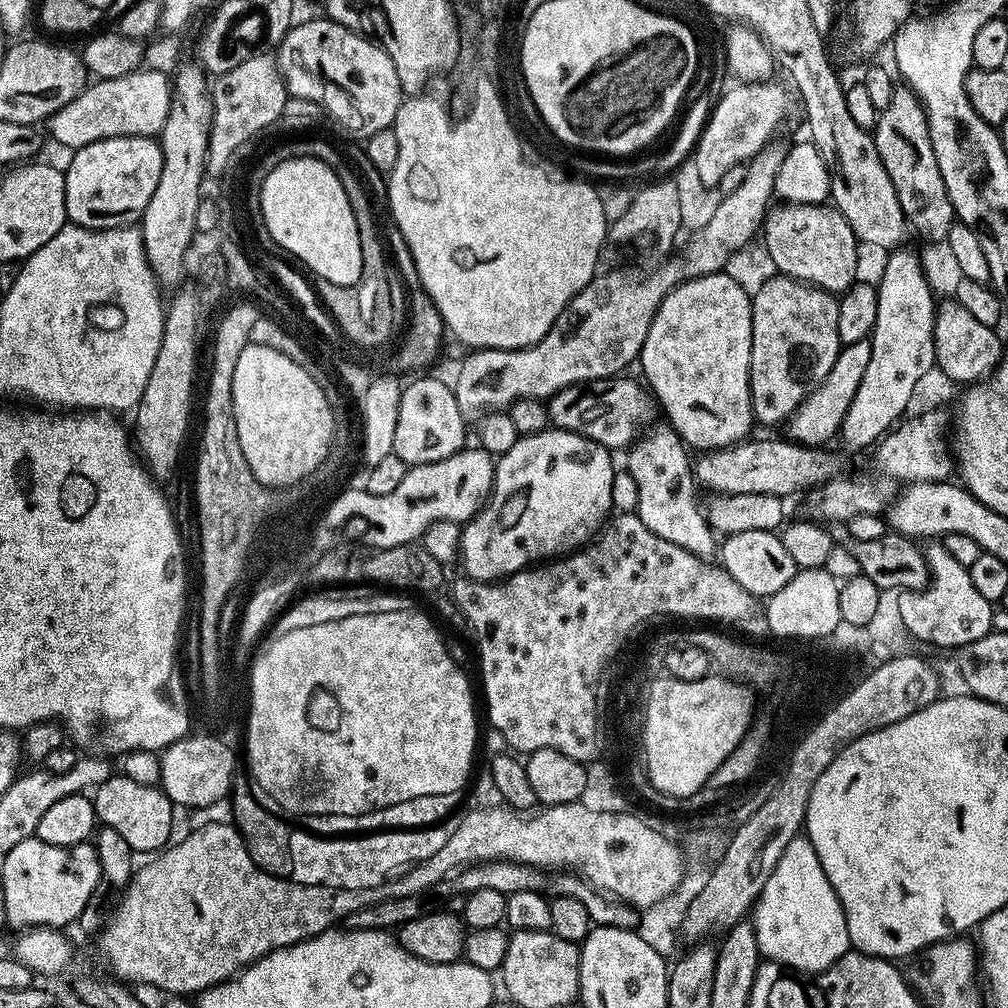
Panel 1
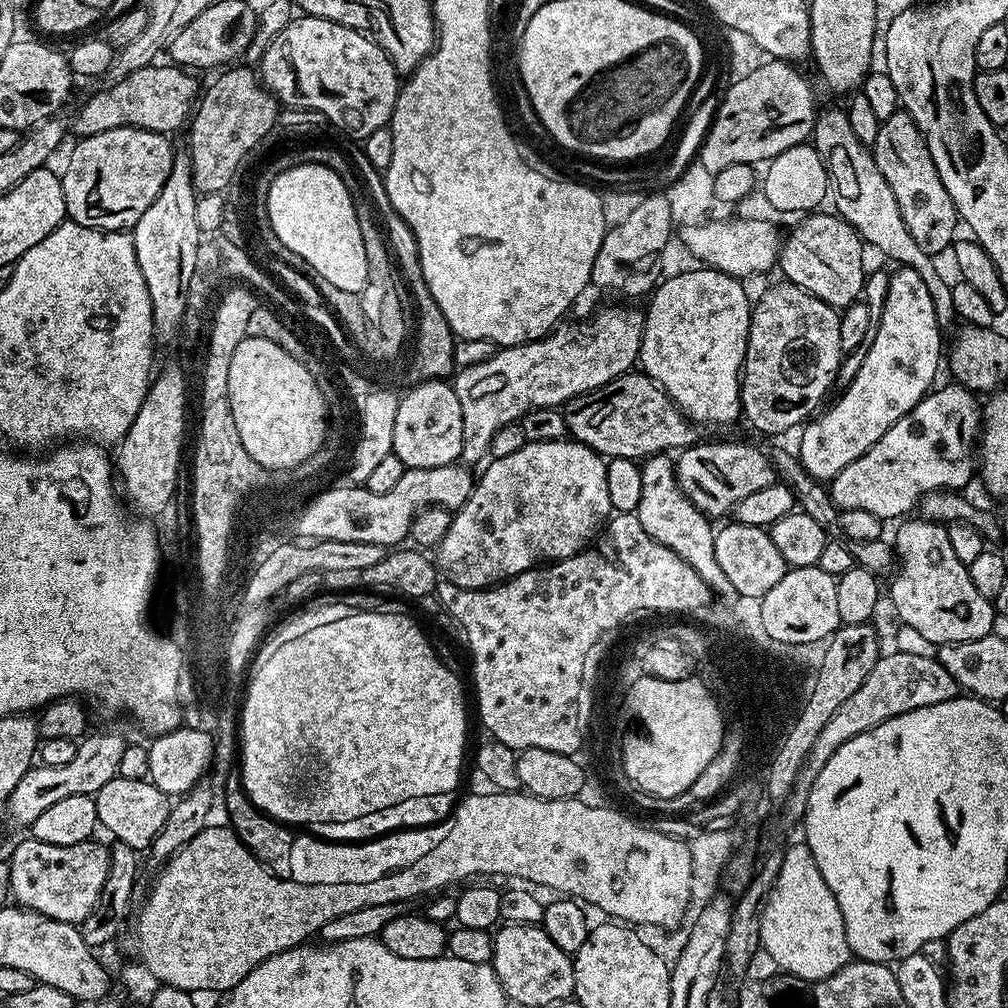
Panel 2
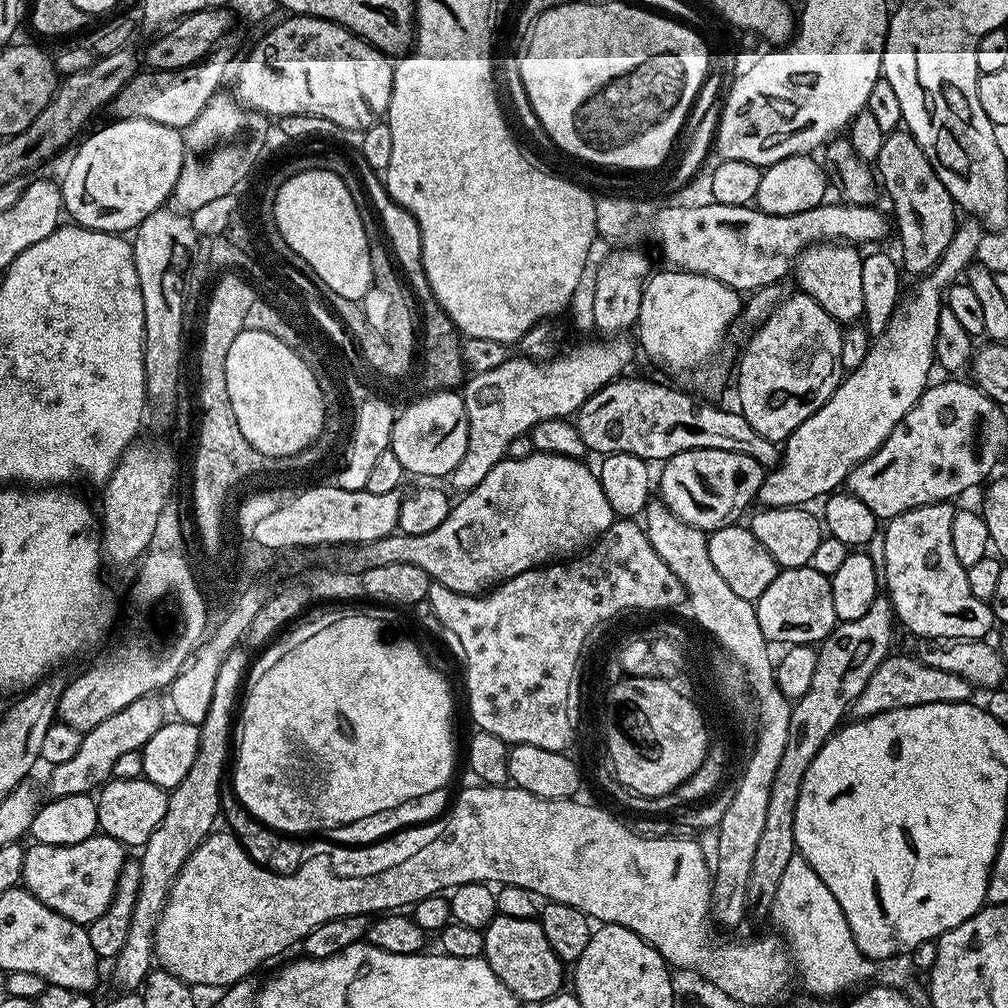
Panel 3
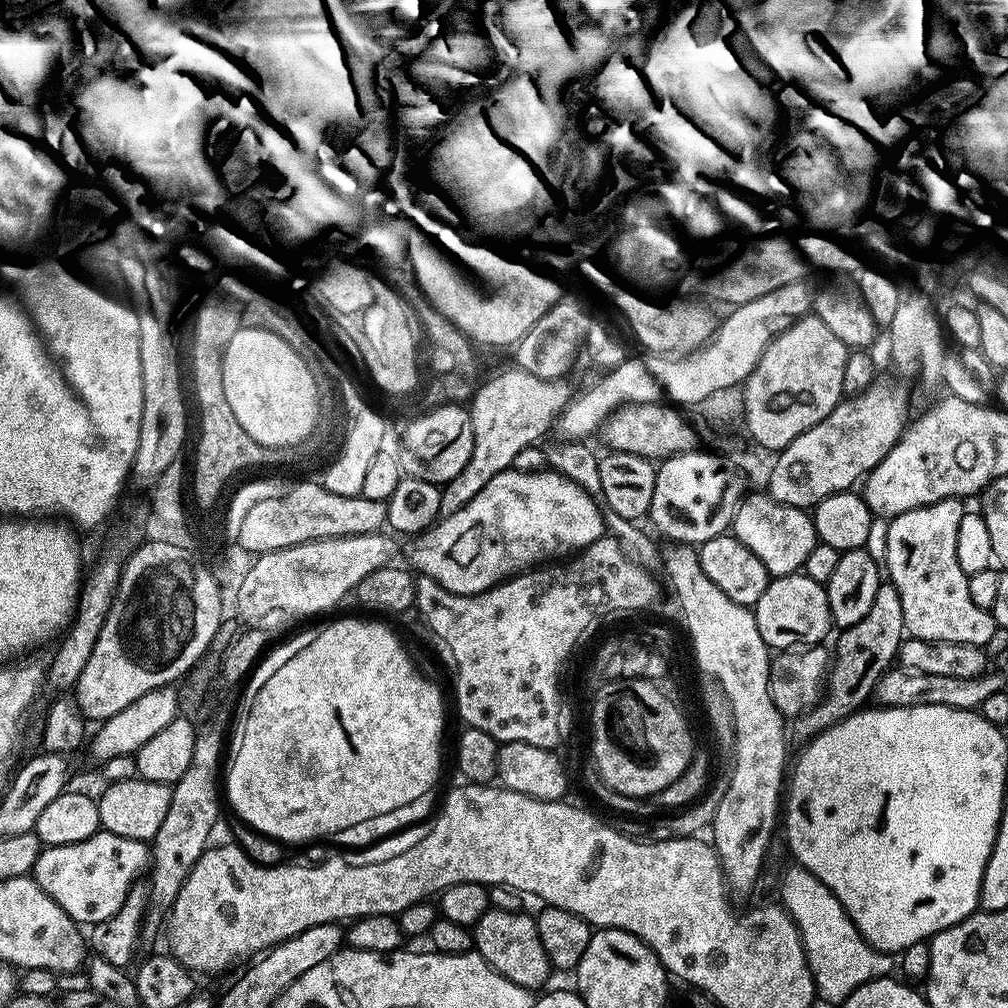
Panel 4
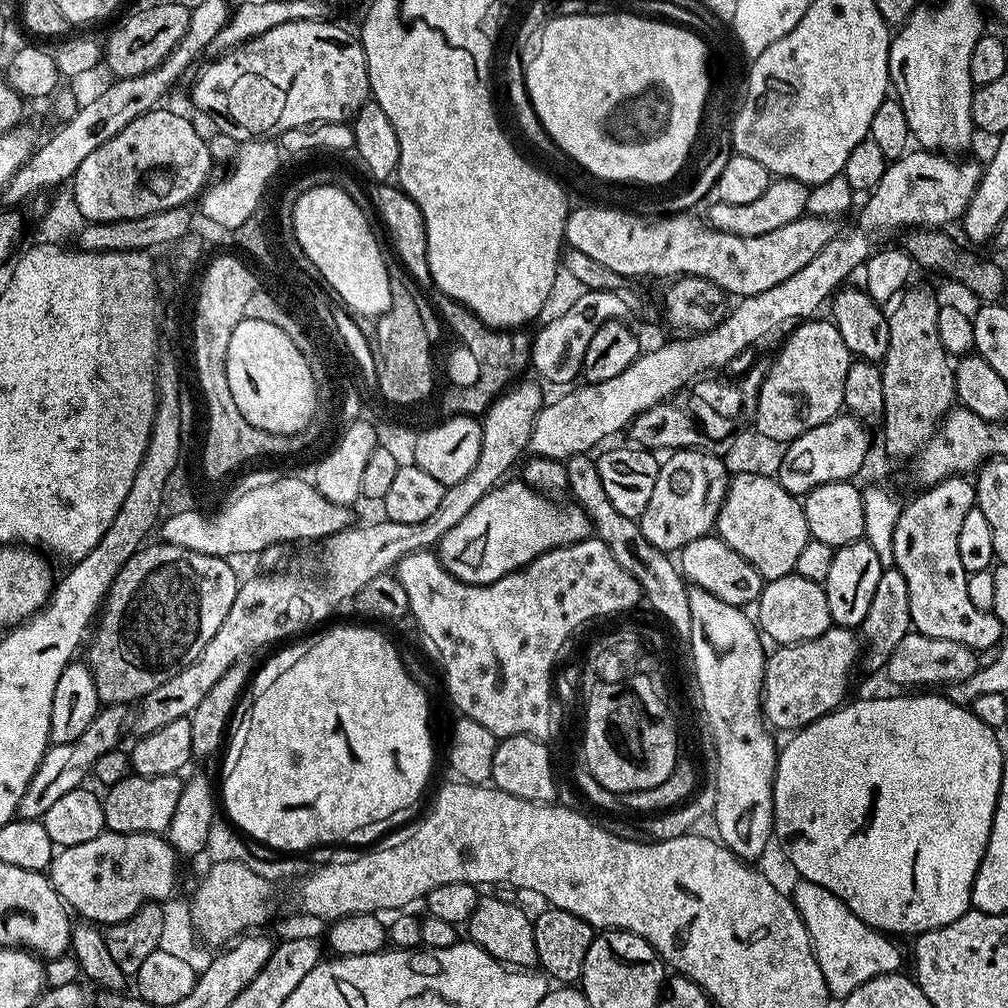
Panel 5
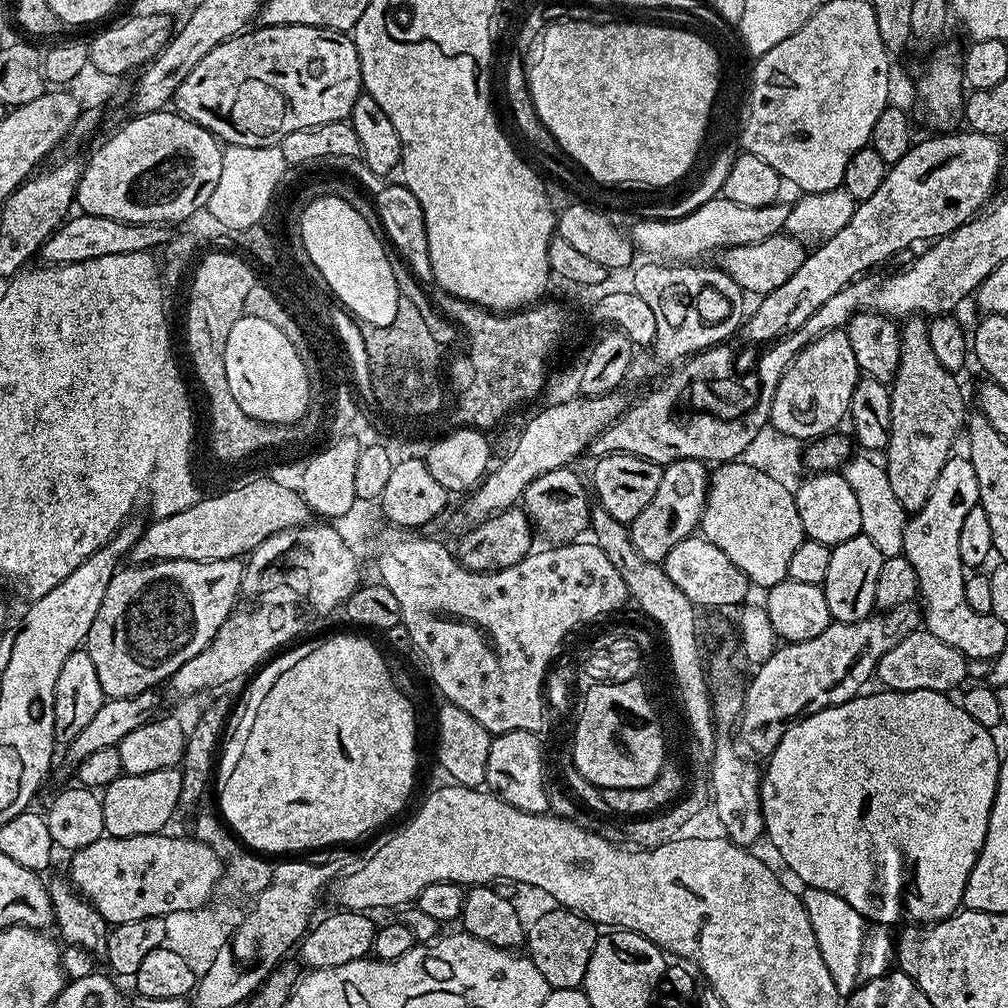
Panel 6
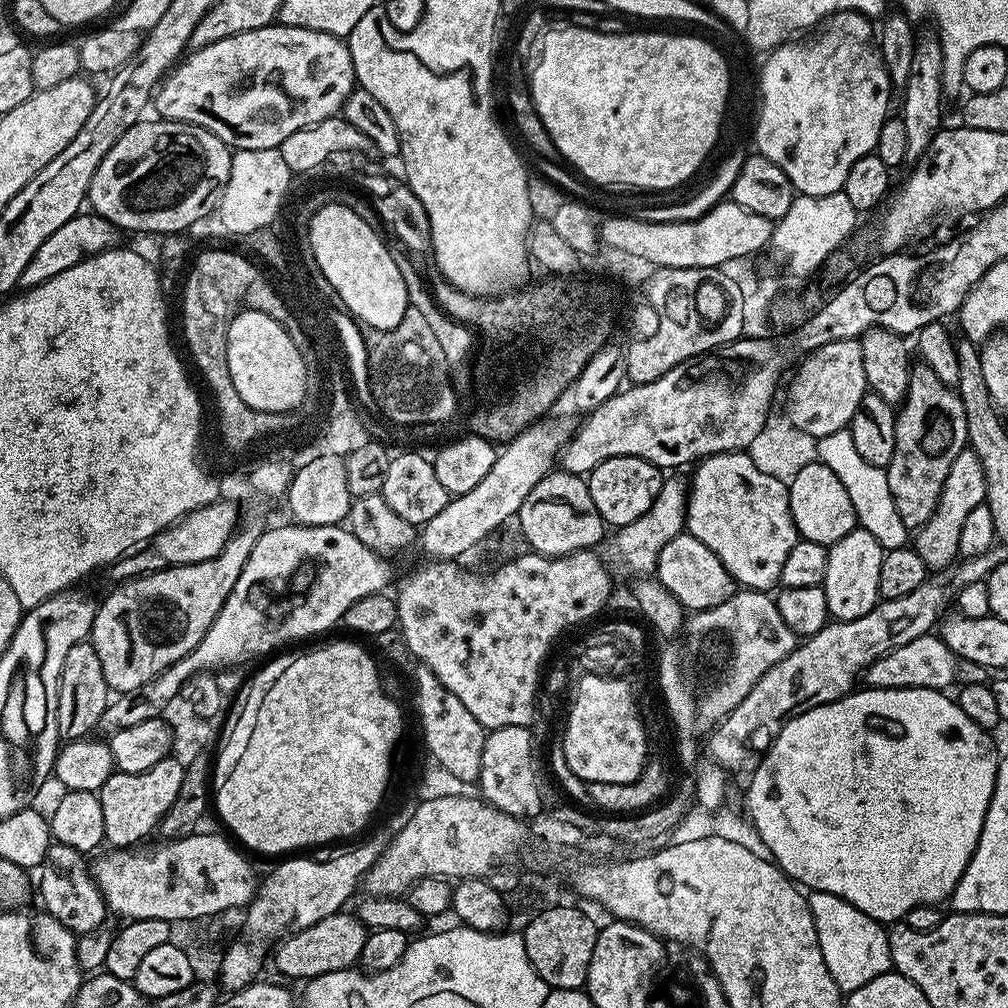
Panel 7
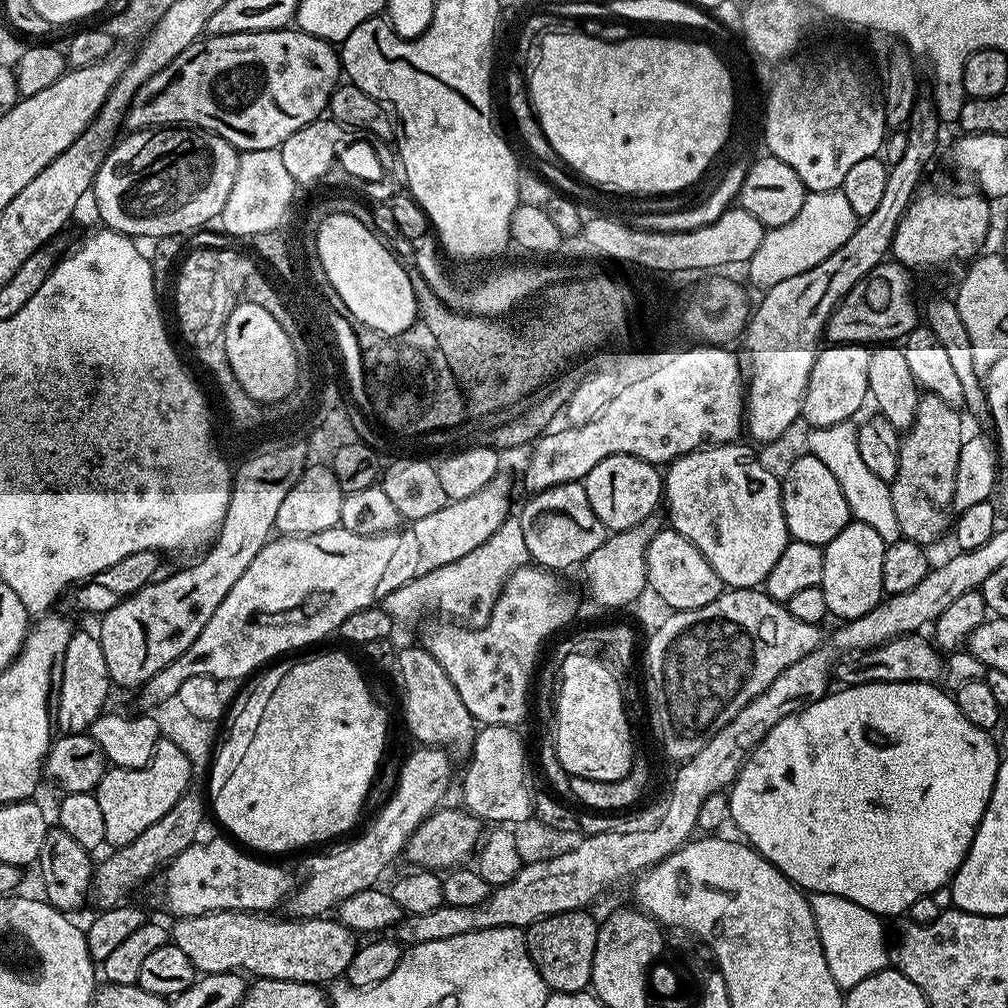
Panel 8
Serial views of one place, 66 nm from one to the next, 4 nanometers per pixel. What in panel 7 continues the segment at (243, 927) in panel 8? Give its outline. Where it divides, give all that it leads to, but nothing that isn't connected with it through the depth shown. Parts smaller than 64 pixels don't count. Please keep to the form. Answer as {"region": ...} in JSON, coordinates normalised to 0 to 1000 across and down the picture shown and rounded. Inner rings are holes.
{"region":[[[338,903],[327,911],[319,911],[319,915],[312,915],[304,923],[277,934],[272,940],[274,960],[282,968],[291,968],[297,974],[311,972],[313,968],[327,966],[331,962],[348,960],[356,953],[359,938],[363,938],[366,922],[357,914],[356,908]]]}

